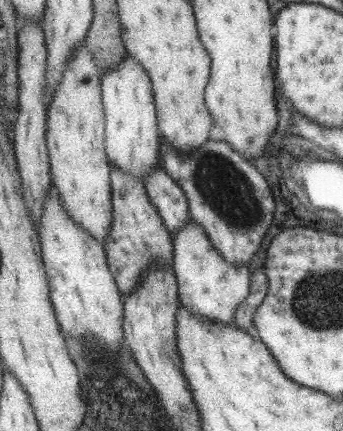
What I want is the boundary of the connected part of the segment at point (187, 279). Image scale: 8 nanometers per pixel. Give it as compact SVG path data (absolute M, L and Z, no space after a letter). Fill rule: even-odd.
M187 220L183 228L171 233L172 271L176 278L178 301L195 316L203 316L217 324L232 324L237 304L249 294L248 264L227 264L213 248L207 234Z

